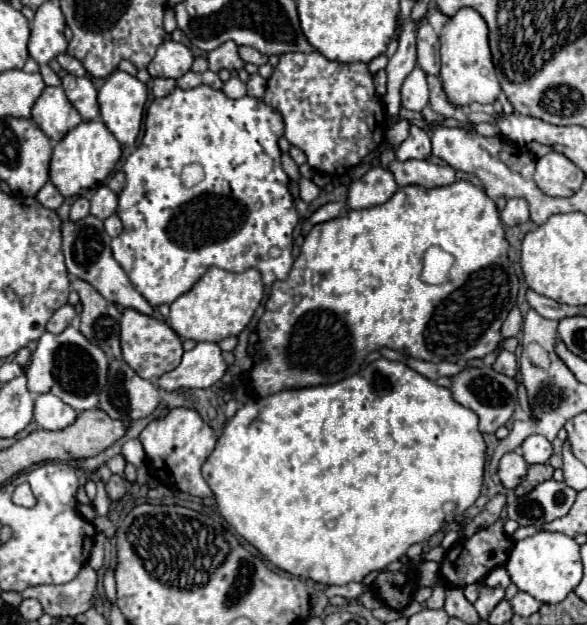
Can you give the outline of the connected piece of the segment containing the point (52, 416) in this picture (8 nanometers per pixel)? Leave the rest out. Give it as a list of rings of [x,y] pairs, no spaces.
[[[52,393],[46,395],[38,395],[36,399],[36,407],[34,407],[34,421],[50,431],[56,429],[66,429],[68,425],[72,425],[76,421],[76,411],[66,405],[62,399],[58,399]]]

